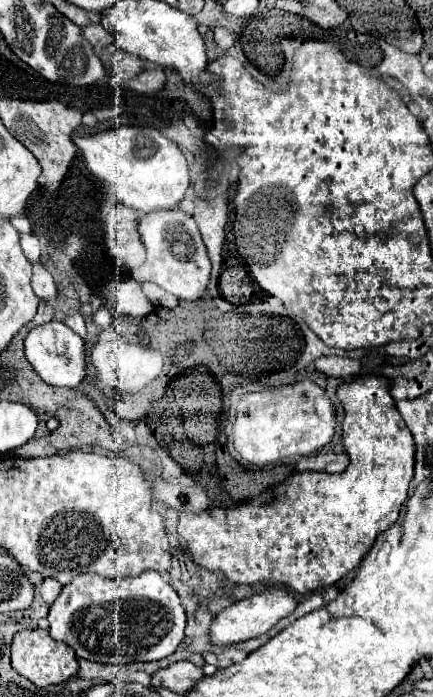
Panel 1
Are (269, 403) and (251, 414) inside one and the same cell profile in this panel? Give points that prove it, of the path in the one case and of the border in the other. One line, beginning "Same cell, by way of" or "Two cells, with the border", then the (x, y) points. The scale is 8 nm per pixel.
Same cell, by way of (263, 412)

